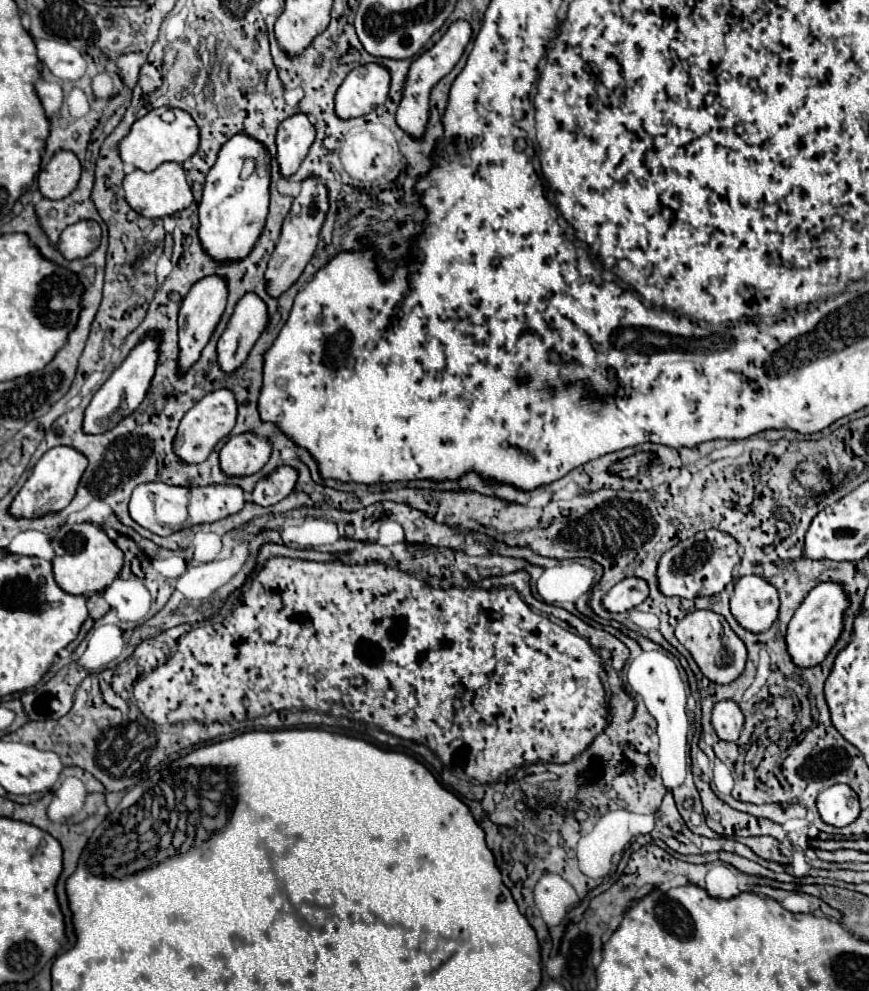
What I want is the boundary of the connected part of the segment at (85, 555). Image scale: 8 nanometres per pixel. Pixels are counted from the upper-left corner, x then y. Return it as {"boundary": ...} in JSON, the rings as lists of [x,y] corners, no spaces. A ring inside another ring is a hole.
{"boundary":[[[93,523],[61,525],[51,533],[51,545],[55,551],[51,561],[55,581],[63,591],[73,595],[89,595],[109,587],[109,583],[113,583],[123,567],[123,551],[107,537],[101,527]]]}

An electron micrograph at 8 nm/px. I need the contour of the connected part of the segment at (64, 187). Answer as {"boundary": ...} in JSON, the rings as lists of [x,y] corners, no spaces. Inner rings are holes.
{"boundary":[[[57,151],[39,173],[39,191],[47,199],[67,197],[79,183],[81,163],[73,151]]]}

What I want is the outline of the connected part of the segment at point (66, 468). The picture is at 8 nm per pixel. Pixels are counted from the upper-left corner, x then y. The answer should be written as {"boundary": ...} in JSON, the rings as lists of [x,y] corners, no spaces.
{"boundary":[[[59,445],[49,449],[35,465],[33,473],[29,475],[27,483],[23,485],[23,489],[17,493],[15,501],[13,501],[13,515],[21,515],[21,517],[41,517],[45,513],[51,511],[61,511],[63,507],[69,505],[69,501],[75,497],[75,489],[81,481],[83,471],[87,469],[87,457],[67,445]]]}

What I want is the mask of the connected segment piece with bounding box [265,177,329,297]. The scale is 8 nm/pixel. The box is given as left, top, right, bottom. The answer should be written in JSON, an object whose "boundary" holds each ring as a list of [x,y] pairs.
{"boundary":[[[307,177],[301,183],[301,193],[293,199],[293,205],[291,205],[287,219],[283,221],[281,237],[275,245],[275,251],[269,259],[269,269],[265,273],[267,291],[273,297],[279,297],[283,291],[287,291],[299,279],[299,275],[303,273],[305,265],[309,263],[311,255],[315,253],[315,247],[317,247],[317,241],[319,241],[319,231],[323,227],[327,211],[329,211],[329,191],[327,191],[325,181],[321,181],[317,177]]]}

